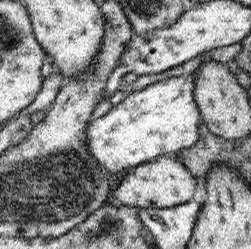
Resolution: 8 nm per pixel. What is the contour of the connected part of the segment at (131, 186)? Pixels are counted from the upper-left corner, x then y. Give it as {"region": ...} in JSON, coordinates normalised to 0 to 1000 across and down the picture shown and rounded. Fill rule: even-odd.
{"region":[[[641,618],[598,651],[514,679],[498,711],[462,723],[458,747],[454,815],[542,835],[669,835],[765,803],[781,711],[749,687],[713,618]]]}

